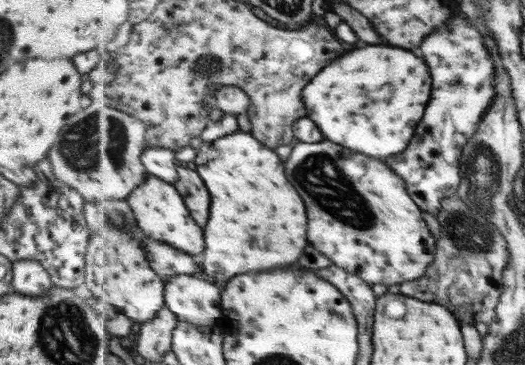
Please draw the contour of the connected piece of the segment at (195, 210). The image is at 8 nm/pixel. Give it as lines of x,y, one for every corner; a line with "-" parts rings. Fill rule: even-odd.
182,164
178,172
179,179
174,183
174,186
181,191
194,220
200,226
206,226
206,222
210,218
210,198
212,196
208,192
204,180
200,178
200,174
196,170
191,170

